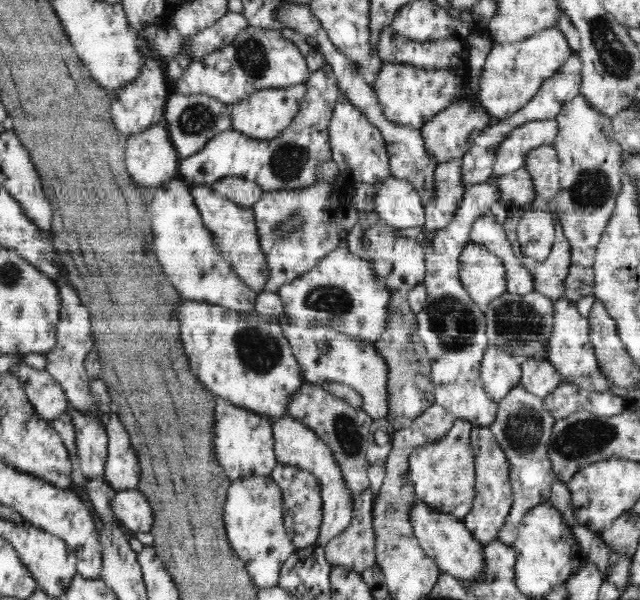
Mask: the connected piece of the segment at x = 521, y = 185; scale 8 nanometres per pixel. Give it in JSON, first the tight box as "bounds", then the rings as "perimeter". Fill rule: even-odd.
{"bounds":[489,166,535,209],"perimeter":[[[525,166],[507,175],[492,174],[489,179],[499,186],[499,194],[510,209],[524,207],[535,199],[531,174],[527,173]]]}

